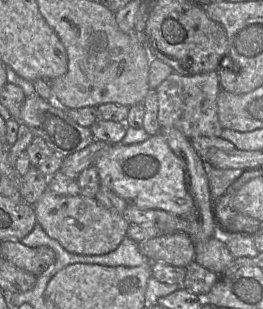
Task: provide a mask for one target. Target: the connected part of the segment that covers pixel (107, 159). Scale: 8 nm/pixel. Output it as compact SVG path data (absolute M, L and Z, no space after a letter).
M160 133L139 144L115 144L105 149L93 165L97 168L101 187L120 196L128 205L163 210L180 217L189 216L195 211L195 203L186 184L183 162Z

